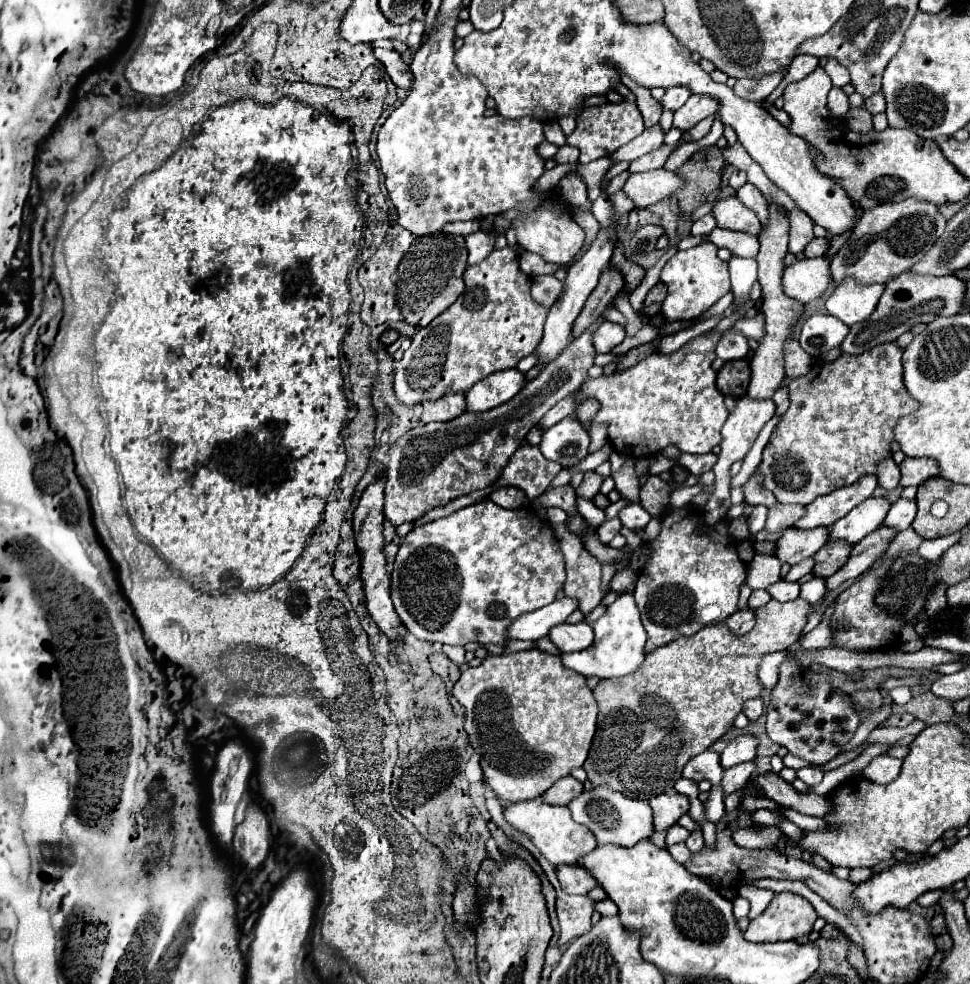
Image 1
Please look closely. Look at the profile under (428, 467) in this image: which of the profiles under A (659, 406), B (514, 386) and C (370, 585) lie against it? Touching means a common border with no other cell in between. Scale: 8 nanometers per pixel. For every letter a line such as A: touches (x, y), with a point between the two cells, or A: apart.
A: touches (580, 385)
B: touches (499, 404)
C: touches (383, 494)

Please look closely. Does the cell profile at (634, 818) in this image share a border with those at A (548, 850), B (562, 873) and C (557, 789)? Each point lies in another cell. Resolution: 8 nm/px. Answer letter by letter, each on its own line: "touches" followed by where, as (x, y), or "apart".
A: touches (582, 824)
B: apart
C: touches (575, 796)

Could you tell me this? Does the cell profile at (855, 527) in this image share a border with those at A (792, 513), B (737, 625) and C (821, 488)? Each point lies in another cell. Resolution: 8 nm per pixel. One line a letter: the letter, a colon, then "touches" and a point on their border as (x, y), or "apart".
A: apart
B: apart
C: apart

